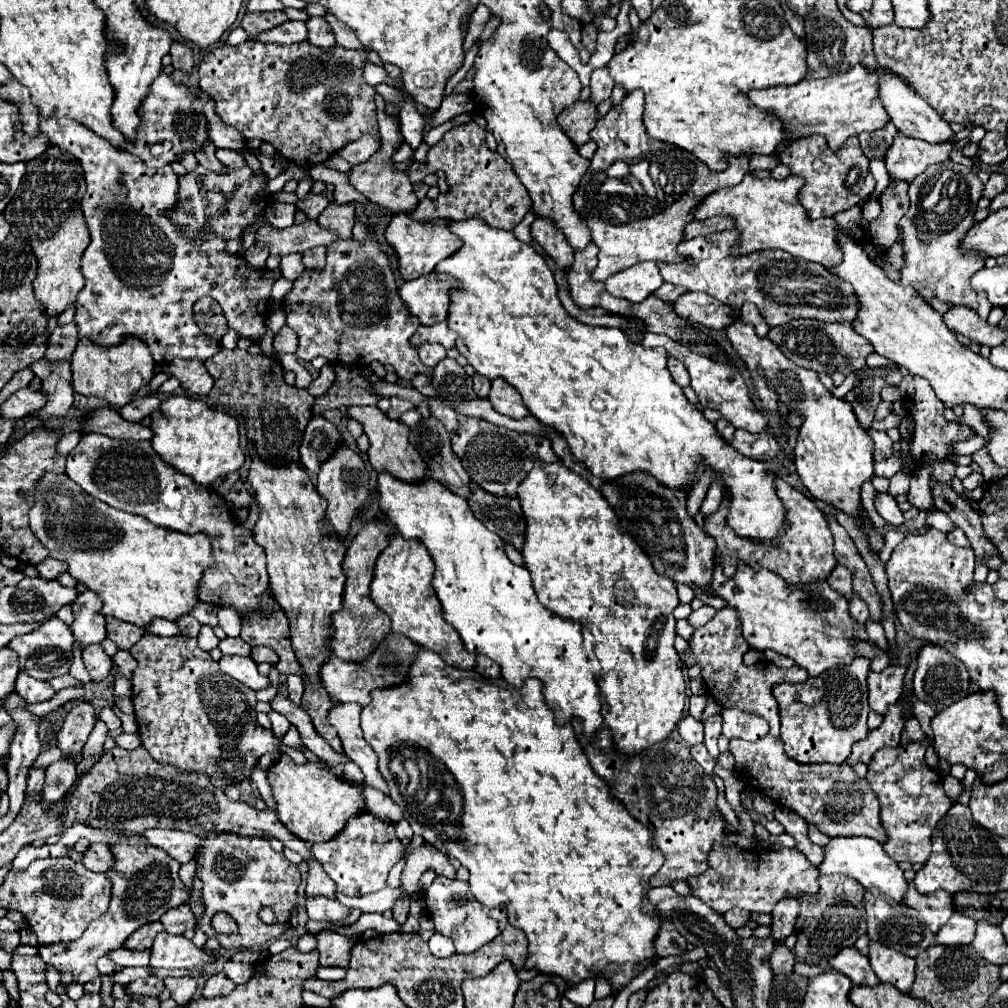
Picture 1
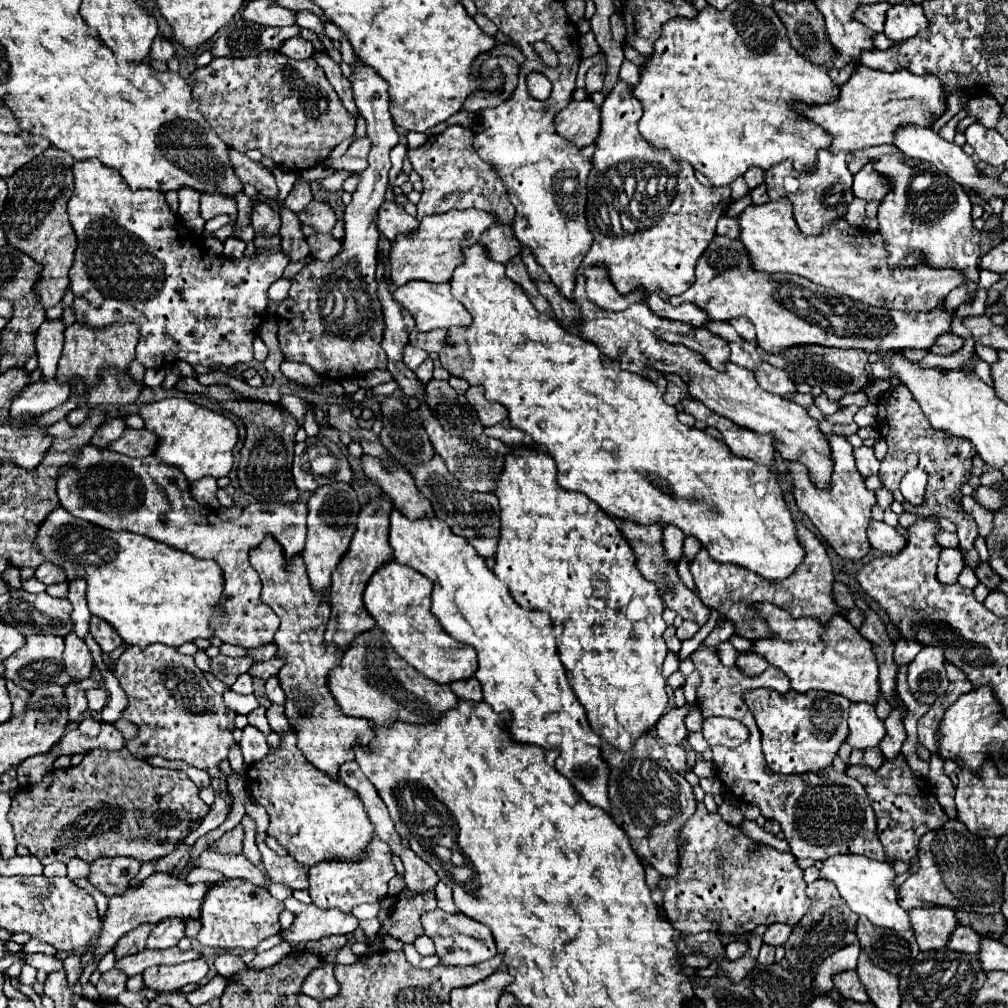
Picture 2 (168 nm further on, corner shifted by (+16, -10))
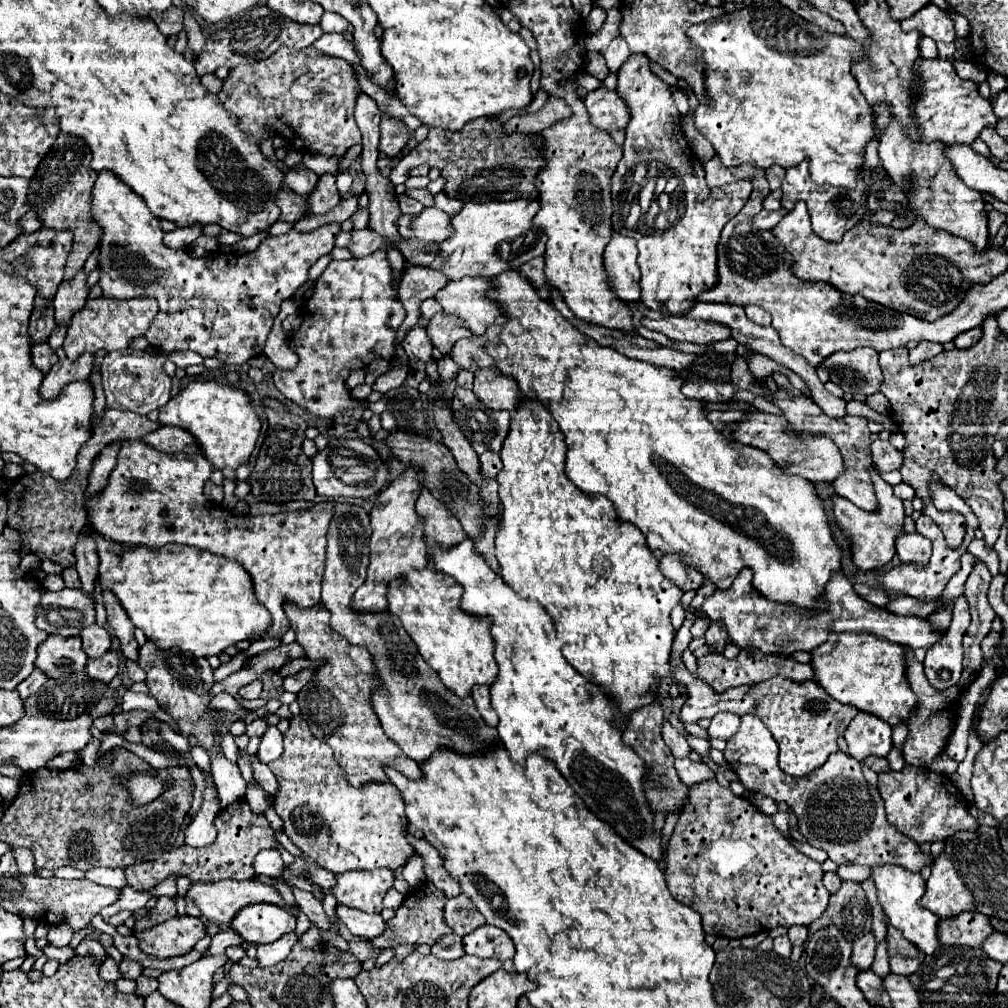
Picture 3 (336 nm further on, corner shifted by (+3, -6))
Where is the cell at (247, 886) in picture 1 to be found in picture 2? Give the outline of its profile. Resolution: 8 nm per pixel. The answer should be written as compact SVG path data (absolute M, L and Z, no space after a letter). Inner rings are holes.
M222 880L214 884L208 896L204 898L202 914L200 914L202 930L198 934L198 942L210 948L254 950L264 938L280 932L278 916L282 910L284 910L284 904L268 896L264 888L256 888L246 880Z

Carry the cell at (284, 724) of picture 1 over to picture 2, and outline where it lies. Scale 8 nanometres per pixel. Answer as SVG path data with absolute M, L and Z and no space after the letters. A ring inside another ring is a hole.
M246 726L242 730L240 748L242 748L242 754L244 754L244 762L248 766L256 764L256 760L262 760L270 752L270 748L266 744L266 736L254 726Z

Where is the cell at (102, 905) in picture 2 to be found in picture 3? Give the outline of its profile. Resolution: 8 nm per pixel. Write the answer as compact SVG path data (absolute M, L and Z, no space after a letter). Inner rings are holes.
M107 956L107 960L101 964L99 976L105 982L115 982L117 978L121 978L121 972L119 972L119 968L117 968L117 964L115 964L115 960L111 956Z

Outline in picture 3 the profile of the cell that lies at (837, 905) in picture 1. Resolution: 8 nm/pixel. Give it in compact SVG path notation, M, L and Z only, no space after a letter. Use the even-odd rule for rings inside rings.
M843 880L841 888L831 894L827 910L809 926L809 938L819 928L837 926L841 934L853 942L871 932L871 906L861 884Z

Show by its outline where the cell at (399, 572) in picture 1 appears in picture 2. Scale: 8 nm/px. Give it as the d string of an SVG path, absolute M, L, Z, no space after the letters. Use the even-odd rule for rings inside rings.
M388 562L370 578L364 592L364 604L376 624L384 630L396 652L420 674L436 680L438 684L468 680L478 670L476 650L470 644L458 642L448 636L436 616L430 612L432 586L432 580L418 574L416 570L398 562Z

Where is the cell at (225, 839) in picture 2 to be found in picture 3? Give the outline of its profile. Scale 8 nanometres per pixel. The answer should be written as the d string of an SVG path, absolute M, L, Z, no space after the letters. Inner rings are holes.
M235 802L223 808L215 820L217 840L205 848L189 848L183 844L181 848L173 848L165 852L165 856L151 860L149 864L133 864L133 868L125 868L127 886L139 892L151 890L155 884L165 880L169 874L189 876L191 882L217 882L225 878L233 880L249 880L255 876L253 858L263 848L275 848L273 830L263 814L255 814L247 802Z

